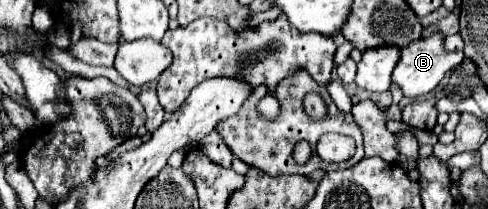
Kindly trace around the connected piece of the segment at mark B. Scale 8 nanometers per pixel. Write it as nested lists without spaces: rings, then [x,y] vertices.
[[[433,32],[427,38],[413,40],[409,46],[405,46],[401,50],[399,64],[395,66],[395,72],[393,72],[393,82],[397,82],[401,86],[401,90],[407,98],[419,98],[423,94],[429,94],[441,82],[441,78],[451,68],[455,68],[463,58],[463,51],[445,52],[445,36],[441,32]]]

